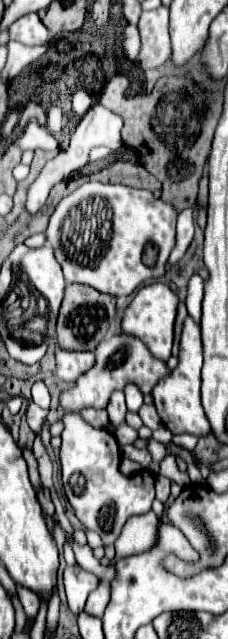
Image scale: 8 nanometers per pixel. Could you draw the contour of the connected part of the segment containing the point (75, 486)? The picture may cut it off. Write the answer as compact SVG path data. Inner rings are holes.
M67 413L63 417L63 443L61 443L61 471L63 487L77 519L91 531L99 533L103 543L109 545L121 533L127 515L141 515L151 509L155 499L155 475L141 471L125 477L117 467L117 441L107 429L95 429L81 415Z

